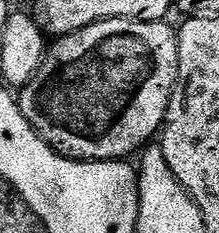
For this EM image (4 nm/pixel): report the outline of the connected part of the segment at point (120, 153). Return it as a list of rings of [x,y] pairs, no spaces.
[[[106,19],[100,23],[89,25],[80,31],[74,31],[72,35],[56,38],[50,44],[49,50],[44,54],[43,64],[39,71],[29,81],[27,86],[18,92],[17,102],[21,113],[29,121],[29,125],[38,135],[44,139],[54,151],[59,152],[64,159],[78,159],[80,161],[123,161],[152,142],[151,139],[160,134],[163,122],[167,116],[167,110],[177,92],[175,83],[179,80],[179,37],[176,28],[170,27],[170,22],[138,23],[136,19]]]

